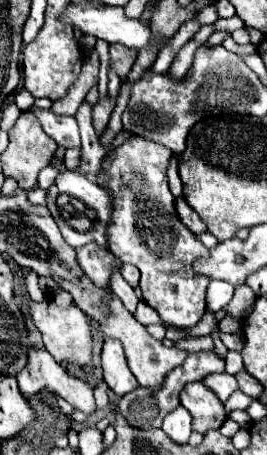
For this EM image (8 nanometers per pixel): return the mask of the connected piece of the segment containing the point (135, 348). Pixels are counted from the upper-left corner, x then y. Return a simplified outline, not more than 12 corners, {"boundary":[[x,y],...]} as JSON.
{"boundary":[[101,300],[103,338],[121,340],[141,386],[159,388],[187,352],[151,338],[123,302]]}

